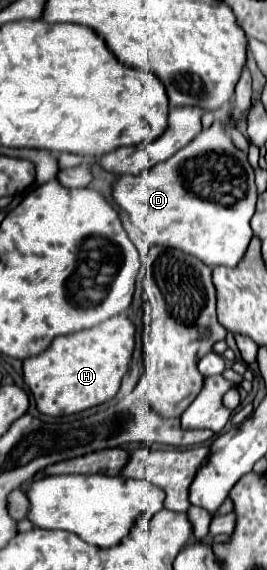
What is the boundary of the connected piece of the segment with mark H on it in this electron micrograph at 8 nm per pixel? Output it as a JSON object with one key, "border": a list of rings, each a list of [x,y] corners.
{"border":[[[119,314],[99,324],[97,328],[55,338],[43,354],[23,362],[23,380],[31,388],[37,410],[41,414],[77,414],[99,406],[117,394],[121,378],[129,370],[133,348],[135,324],[127,318],[127,314]]]}

